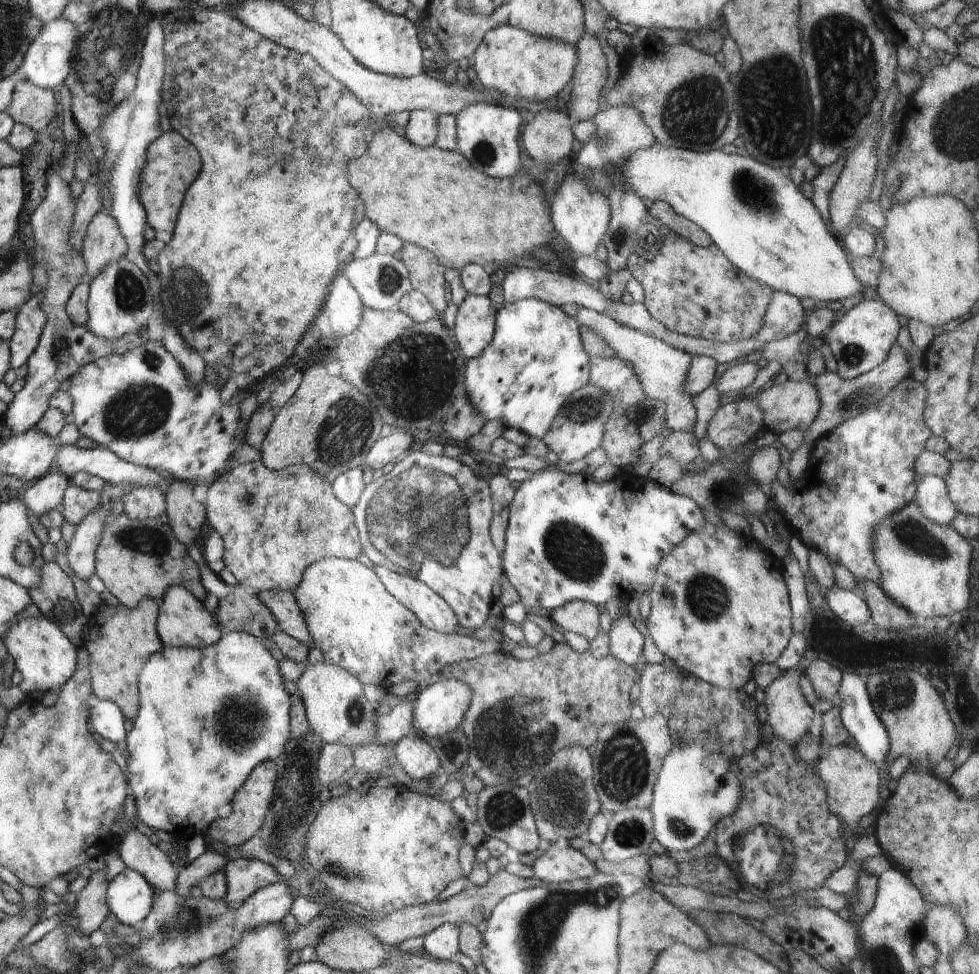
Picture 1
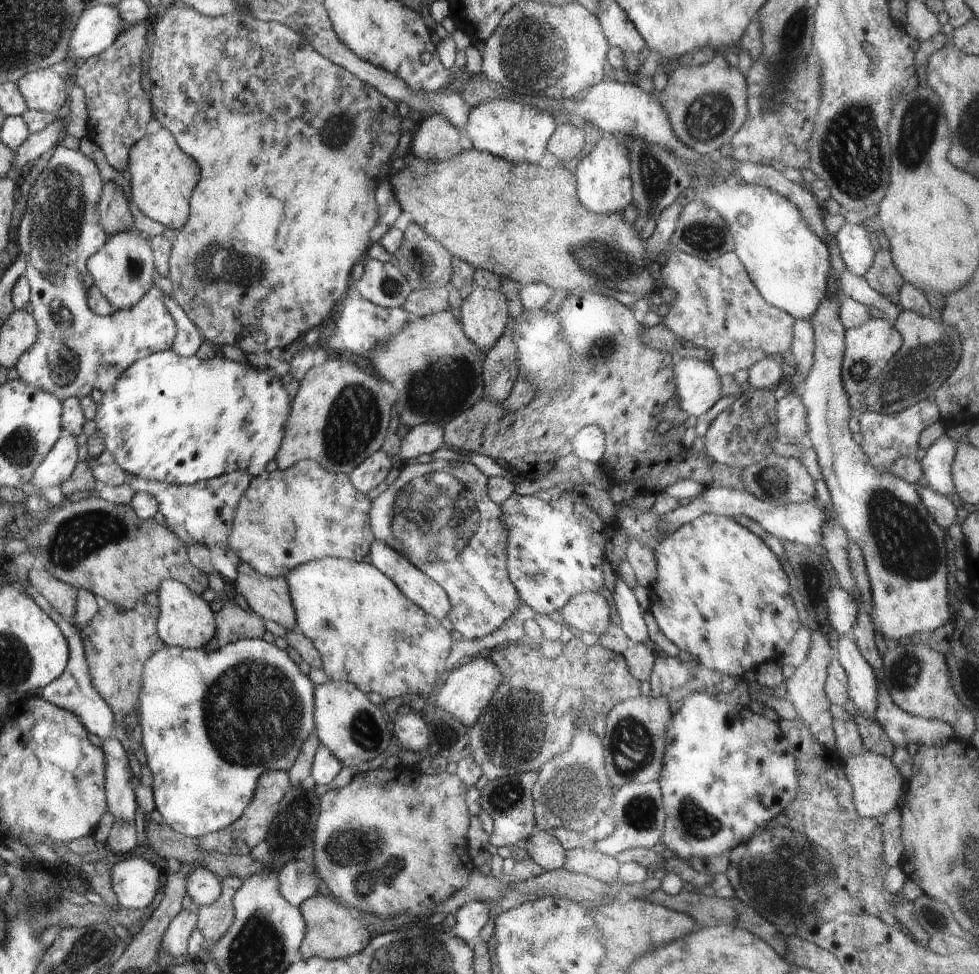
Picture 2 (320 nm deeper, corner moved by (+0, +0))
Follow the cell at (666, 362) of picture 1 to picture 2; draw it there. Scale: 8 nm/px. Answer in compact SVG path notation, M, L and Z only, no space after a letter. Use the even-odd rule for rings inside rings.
M679 356L673 360L673 371L675 372L678 402L689 416L702 416L722 397L720 376L709 362Z

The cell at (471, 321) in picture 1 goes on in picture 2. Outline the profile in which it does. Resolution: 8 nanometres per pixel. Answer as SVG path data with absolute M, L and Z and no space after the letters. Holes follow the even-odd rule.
M475 286L460 307L465 335L483 351L489 351L504 334L510 317L507 296L500 290Z

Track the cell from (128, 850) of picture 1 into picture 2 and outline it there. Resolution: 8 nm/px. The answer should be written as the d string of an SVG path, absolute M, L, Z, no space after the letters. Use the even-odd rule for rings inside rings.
M113 736L106 739L102 748L106 758L106 795L108 808L116 819L134 822L138 803L130 769L128 750Z

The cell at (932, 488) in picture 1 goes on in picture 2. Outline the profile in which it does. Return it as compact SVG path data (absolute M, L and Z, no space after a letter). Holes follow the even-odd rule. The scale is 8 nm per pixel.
M943 434L928 448L920 462L928 486L949 498L956 493L951 473L956 451L957 442Z

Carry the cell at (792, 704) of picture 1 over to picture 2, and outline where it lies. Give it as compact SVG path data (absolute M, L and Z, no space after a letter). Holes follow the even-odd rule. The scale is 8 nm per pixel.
M820 630L811 631L811 647L804 664L795 669L794 674L785 680L787 697L795 706L798 718L809 726L817 742L831 751L835 746L834 718L829 709L832 704L825 693L825 680L827 679L827 670L832 652L834 652L834 648L831 647L824 634Z

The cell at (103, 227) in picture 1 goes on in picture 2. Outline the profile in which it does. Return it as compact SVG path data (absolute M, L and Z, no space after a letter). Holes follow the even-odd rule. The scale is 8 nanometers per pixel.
M114 181L104 183L103 199L99 200L99 215L108 237L132 229L134 218L126 194Z

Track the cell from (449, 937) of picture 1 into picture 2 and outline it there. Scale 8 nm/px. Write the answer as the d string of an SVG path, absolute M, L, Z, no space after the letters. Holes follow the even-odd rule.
M467 899L454 915L456 924L450 928L450 932L470 947L478 939L479 932L491 924L489 904L486 901Z

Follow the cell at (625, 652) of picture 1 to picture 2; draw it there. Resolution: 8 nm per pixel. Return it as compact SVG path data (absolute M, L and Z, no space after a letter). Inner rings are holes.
M616 573L613 590L614 606L619 614L622 630L630 643L643 643L649 637L647 624L643 617L643 609L638 605L634 591L630 589L619 574Z

